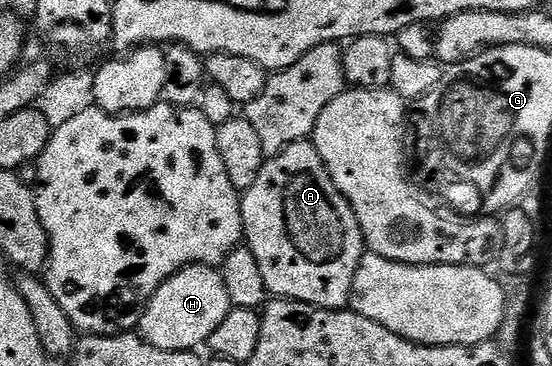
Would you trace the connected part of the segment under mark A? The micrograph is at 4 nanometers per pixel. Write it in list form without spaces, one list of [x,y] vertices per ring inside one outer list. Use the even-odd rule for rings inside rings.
[[[310,141],[291,143],[282,153],[271,156],[258,173],[258,181],[243,192],[240,208],[244,222],[246,245],[258,257],[262,268],[262,281],[273,296],[297,299],[311,307],[324,307],[339,311],[349,306],[354,285],[354,273],[360,258],[366,254],[362,229],[354,217],[352,207],[334,185],[330,173],[324,168],[318,149]]]

